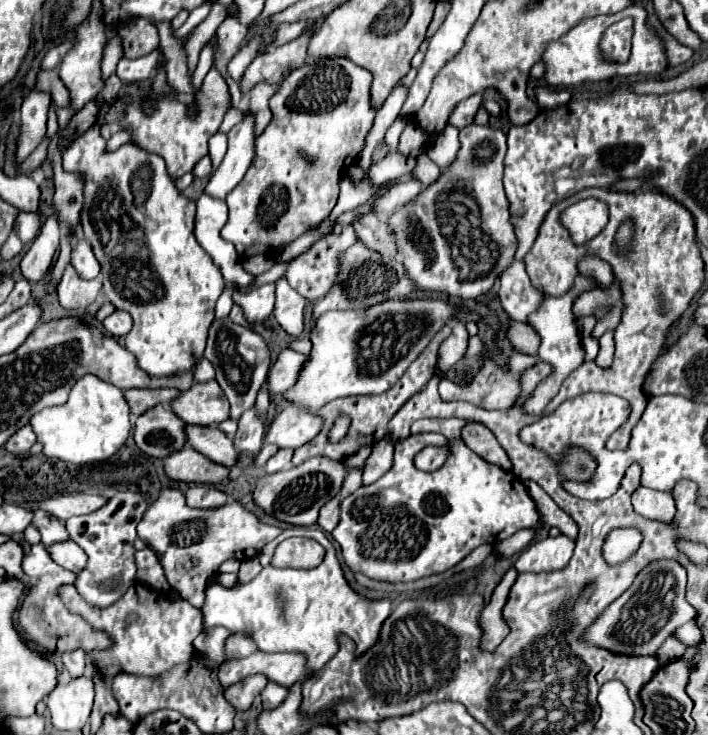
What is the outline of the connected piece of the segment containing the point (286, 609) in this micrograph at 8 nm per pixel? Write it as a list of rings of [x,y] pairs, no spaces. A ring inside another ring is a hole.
[[[293,526],[283,530],[281,536],[263,548],[259,560],[263,570],[247,586],[225,588],[219,582],[207,586],[205,604],[201,608],[205,626],[225,626],[231,632],[249,632],[263,652],[303,652],[307,654],[311,670],[319,670],[335,656],[341,634],[347,634],[357,644],[359,654],[377,642],[381,624],[391,612],[391,602],[367,600],[351,590],[343,578],[337,552],[319,526]],[[289,536],[309,536],[317,540],[325,548],[323,562],[311,570],[271,566],[277,544]]]

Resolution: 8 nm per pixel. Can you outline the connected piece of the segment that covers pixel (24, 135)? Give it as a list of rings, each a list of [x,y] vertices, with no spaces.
[[[35,90],[25,96],[21,106],[21,128],[19,128],[21,136],[17,138],[15,164],[21,164],[43,140],[49,102],[51,102],[51,96],[47,92]]]

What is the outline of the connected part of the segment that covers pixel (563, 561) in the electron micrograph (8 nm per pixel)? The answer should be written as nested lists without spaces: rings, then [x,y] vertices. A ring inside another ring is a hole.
[[[565,534],[557,538],[545,538],[531,544],[527,550],[521,552],[517,560],[519,572],[553,572],[561,570],[569,564],[573,556],[575,542]]]

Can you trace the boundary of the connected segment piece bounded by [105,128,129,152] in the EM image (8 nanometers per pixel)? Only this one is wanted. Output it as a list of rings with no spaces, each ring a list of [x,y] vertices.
[[[115,130],[115,134],[107,140],[107,148],[105,150],[109,150],[109,152],[113,152],[113,150],[117,150],[121,144],[125,144],[129,140],[129,134],[127,134],[127,130]]]

